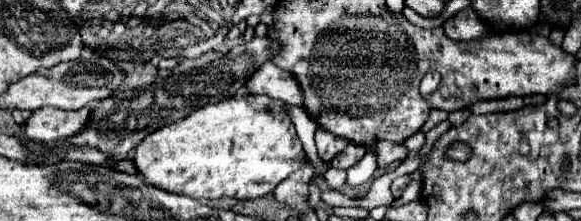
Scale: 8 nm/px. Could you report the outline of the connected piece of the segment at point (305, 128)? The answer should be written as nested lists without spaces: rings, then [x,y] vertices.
[[[288,104],[286,110],[288,110],[288,114],[290,114],[290,120],[292,120],[294,126],[296,126],[296,132],[298,132],[298,138],[300,138],[302,146],[304,146],[306,156],[308,156],[310,162],[318,168],[316,174],[314,174],[314,178],[320,180],[320,178],[324,176],[324,172],[328,170],[328,166],[326,166],[326,162],[322,162],[322,160],[318,158],[316,144],[314,144],[314,132],[316,132],[318,124],[314,122],[312,116],[308,116],[308,112],[306,112],[302,106],[296,106],[296,108],[294,108],[294,106]]]

